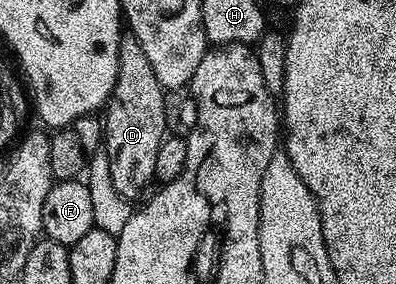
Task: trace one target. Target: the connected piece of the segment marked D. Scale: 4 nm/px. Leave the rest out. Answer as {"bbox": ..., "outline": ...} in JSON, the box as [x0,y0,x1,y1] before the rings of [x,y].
{"bbox":[102,35,169,202],"outline":[[[130,35],[120,37],[117,83],[113,87],[111,98],[107,100],[107,117],[104,116],[102,122],[103,145],[109,159],[109,179],[113,191],[124,202],[138,202],[148,192],[147,184],[155,181],[157,150],[161,148],[164,137],[169,133],[167,101],[163,96],[163,85],[157,83],[157,75],[153,75],[153,67],[149,64],[139,40]]]}

